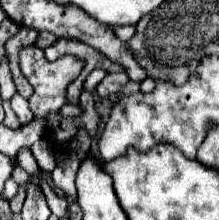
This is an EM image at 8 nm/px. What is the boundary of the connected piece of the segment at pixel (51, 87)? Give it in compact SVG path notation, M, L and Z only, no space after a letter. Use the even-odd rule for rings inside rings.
M29 45L29 47L23 47L19 51L19 67L23 71L23 75L27 77L27 81L31 83L33 87L33 95L29 99L29 107L31 111L35 113L35 117L47 117L49 123L47 127L63 127L63 133L67 135L75 135L77 133L77 127L83 125L85 129L89 129L91 135L95 135L95 129L99 125L99 115L95 113L95 107L93 107L93 95L89 91L81 93L81 101L79 101L79 107L83 107L83 115L81 117L73 117L73 119L63 119L57 115L57 109L61 109L67 101L65 101L65 89L67 85L83 71L85 63L73 55L63 55L59 57L57 61L47 61L45 59L45 53L43 49L39 49L37 45Z

